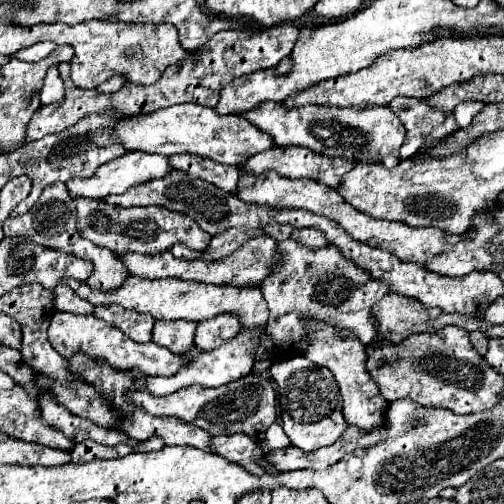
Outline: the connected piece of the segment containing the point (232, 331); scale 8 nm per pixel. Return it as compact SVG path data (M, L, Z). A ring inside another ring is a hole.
M219 314L215 318L199 322L199 328L195 332L195 346L199 346L199 350L213 350L221 346L221 342L233 338L239 330L241 320L237 318L237 314Z

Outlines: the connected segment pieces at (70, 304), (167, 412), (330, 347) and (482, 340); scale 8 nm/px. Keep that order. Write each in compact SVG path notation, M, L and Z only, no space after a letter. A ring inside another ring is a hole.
M65 284L57 286L57 290L55 290L55 310L83 314L83 316L93 314L93 306L89 302L85 302L83 298L79 298L77 294L73 294L73 290Z
M247 374L245 378L239 378L237 382L229 382L227 386L219 388L203 388L203 386L189 386L185 390L177 390L167 396L151 396L149 392L137 390L133 400L133 406L141 406L145 412L153 416L173 416L179 420L185 420L189 424L195 424L209 432L211 436L221 434L247 434L249 438L261 442L265 438L267 428L277 420L277 402L275 402L275 390L271 382L259 374Z
M307 322L307 340L309 346L305 350L305 356L317 364L317 366L325 366L333 372L339 390L341 390L341 398L343 398L343 418L349 426L357 426L359 430L373 430L379 428L383 424L385 418L385 408L389 406L389 402L385 402L379 394L377 394L377 386L373 386L373 380L369 378L369 372L365 370L365 346L353 338L351 332L337 332L325 324Z
M471 332L469 334L469 340L473 344L473 348L483 356L485 350L487 350L487 334L481 334L481 332Z

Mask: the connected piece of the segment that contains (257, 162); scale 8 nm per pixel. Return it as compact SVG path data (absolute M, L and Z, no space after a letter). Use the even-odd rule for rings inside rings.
M275 146L273 150L265 150L265 154L255 154L241 168L247 174L253 174L253 176L277 172L279 176L285 176L285 178L311 178L311 180L315 180L319 184L335 188L341 182L341 176L345 172L349 172L353 168L353 164L355 162L341 160L341 158L325 158L321 154L313 154L311 150L301 150L297 146L291 146L291 148L279 148L279 146Z

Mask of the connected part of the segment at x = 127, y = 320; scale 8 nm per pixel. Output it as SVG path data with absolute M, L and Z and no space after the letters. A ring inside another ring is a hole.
M97 306L95 316L111 326L117 326L125 336L135 342L149 342L153 330L153 316L139 314L135 310L125 310L123 306Z

